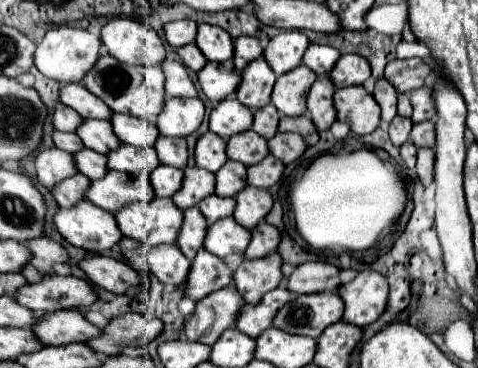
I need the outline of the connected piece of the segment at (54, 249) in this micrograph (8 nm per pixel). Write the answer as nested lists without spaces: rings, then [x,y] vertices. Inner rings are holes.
[[[48,237],[32,239],[26,245],[34,253],[34,259],[22,271],[22,275],[28,279],[28,283],[36,283],[36,279],[44,279],[44,275],[54,273],[54,269],[52,269],[54,263],[68,263],[68,259],[70,259],[68,251],[60,243],[48,239]]]

